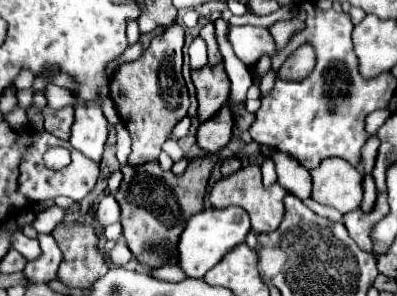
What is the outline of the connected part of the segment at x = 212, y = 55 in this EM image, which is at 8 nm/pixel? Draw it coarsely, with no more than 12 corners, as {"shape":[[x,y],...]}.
{"shape":[[209,36],[207,50],[209,50],[209,64],[223,62],[215,36]]}

